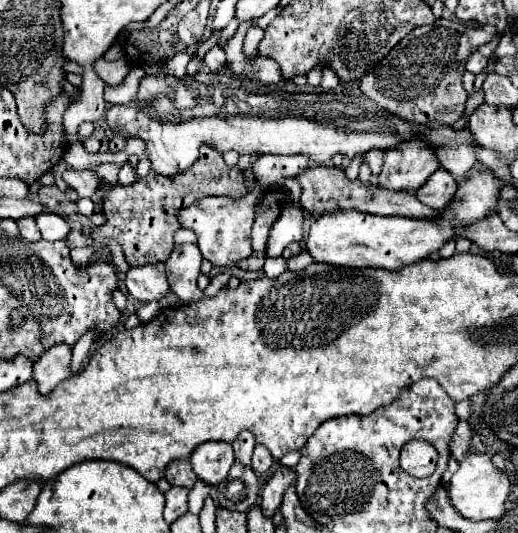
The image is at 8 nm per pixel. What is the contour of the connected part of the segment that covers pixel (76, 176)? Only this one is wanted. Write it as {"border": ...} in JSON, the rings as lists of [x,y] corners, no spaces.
{"border":[[[67,168],[63,172],[63,180],[77,190],[79,198],[89,198],[93,196],[93,192],[97,190],[99,182],[97,182],[97,176],[95,172],[91,170],[73,170],[73,168]]]}

